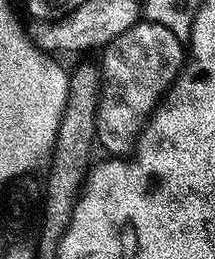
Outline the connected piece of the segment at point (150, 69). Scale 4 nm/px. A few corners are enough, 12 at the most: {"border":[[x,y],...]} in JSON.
{"border":[[137,21],[102,49],[96,139],[136,148],[186,45]]}

